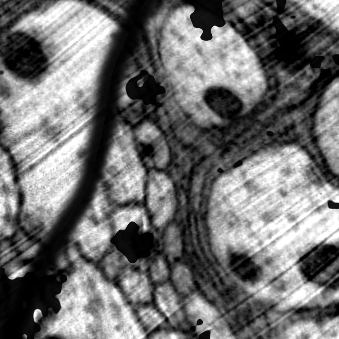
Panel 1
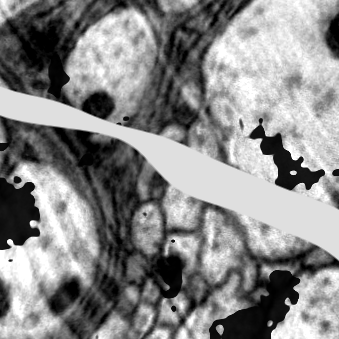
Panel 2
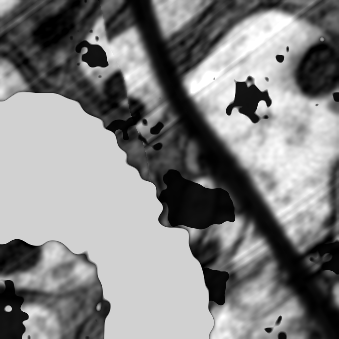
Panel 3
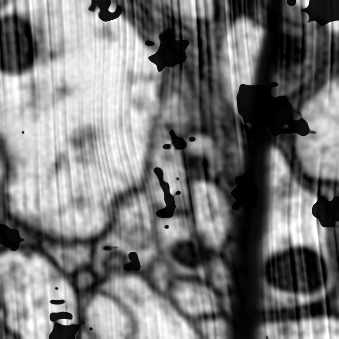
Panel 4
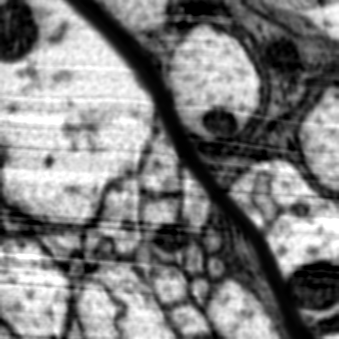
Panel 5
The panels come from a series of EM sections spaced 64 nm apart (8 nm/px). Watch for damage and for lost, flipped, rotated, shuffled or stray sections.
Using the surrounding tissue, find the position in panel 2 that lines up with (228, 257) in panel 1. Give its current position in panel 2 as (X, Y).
(77, 288)

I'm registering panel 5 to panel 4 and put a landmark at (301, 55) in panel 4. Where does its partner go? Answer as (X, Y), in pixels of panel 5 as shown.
(301, 68)

